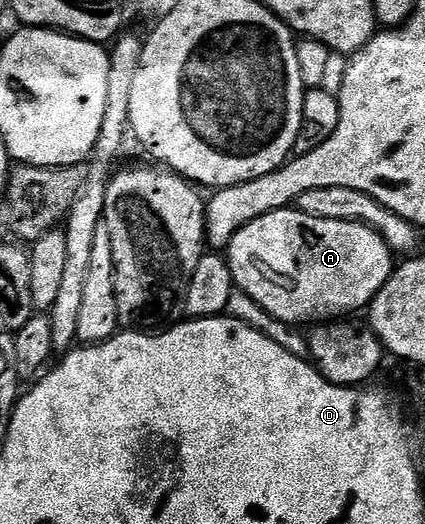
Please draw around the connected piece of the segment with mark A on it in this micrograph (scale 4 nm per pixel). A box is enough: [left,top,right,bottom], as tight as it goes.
[225,208,393,324]

